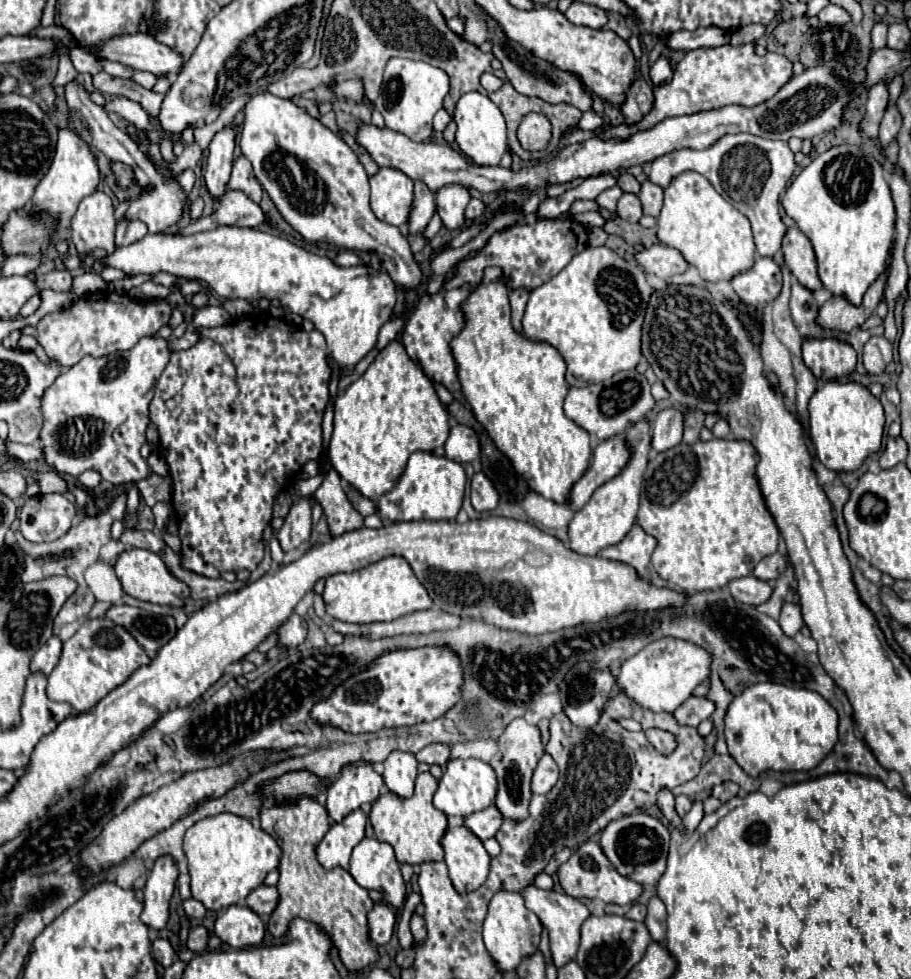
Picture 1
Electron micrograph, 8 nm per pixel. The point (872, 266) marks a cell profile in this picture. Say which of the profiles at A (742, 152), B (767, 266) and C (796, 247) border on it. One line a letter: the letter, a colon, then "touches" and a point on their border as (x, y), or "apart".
A: touches (780, 197)
B: apart
C: touches (814, 253)

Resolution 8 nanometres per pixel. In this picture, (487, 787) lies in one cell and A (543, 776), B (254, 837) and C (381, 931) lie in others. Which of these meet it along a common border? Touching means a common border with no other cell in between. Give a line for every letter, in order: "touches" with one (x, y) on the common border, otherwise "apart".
A: apart
B: apart
C: apart

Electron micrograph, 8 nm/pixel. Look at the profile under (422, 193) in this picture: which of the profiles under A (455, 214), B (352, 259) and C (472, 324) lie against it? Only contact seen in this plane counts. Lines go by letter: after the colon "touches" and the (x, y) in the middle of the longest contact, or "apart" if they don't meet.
A: touches (435, 201)
B: apart
C: apart

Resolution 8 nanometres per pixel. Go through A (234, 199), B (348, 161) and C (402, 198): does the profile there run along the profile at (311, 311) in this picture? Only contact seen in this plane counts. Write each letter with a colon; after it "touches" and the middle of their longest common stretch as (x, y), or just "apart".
A: touches (214, 228)
B: touches (391, 278)
C: apart

